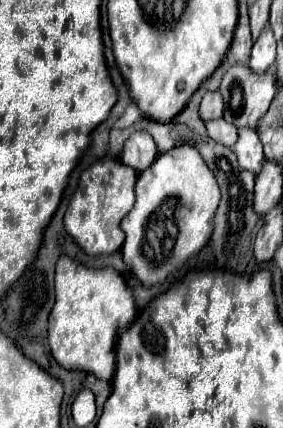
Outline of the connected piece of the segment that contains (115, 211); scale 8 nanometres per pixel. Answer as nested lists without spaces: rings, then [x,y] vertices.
[[[109,157],[93,163],[83,171],[81,185],[71,197],[69,209],[65,213],[65,231],[83,251],[87,251],[89,255],[105,255],[121,249],[125,241],[125,233],[121,231],[121,219],[125,217],[127,209],[133,207],[135,181],[135,169]]]

